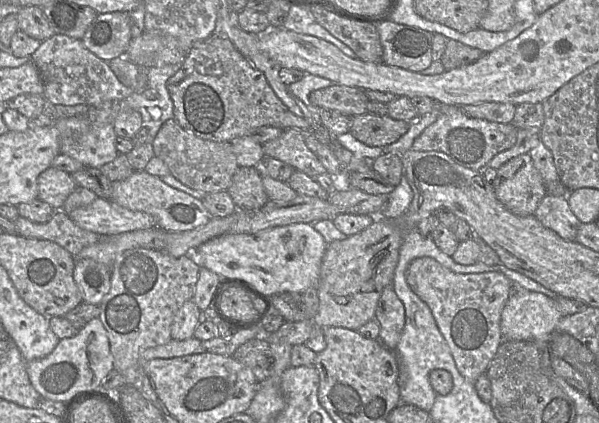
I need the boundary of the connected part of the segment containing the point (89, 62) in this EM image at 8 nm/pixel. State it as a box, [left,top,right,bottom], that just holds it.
[31,34,136,108]

